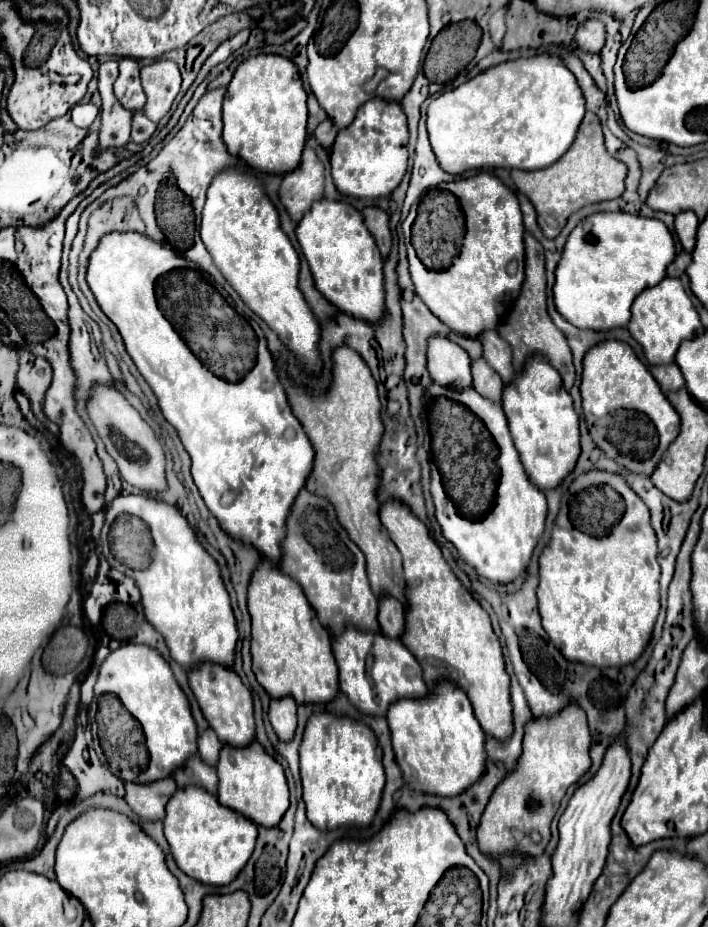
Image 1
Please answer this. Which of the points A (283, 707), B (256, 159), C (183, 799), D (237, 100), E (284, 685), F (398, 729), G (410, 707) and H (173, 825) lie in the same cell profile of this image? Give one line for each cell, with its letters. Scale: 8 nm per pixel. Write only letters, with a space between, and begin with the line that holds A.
A
B D
C H
E
F G

